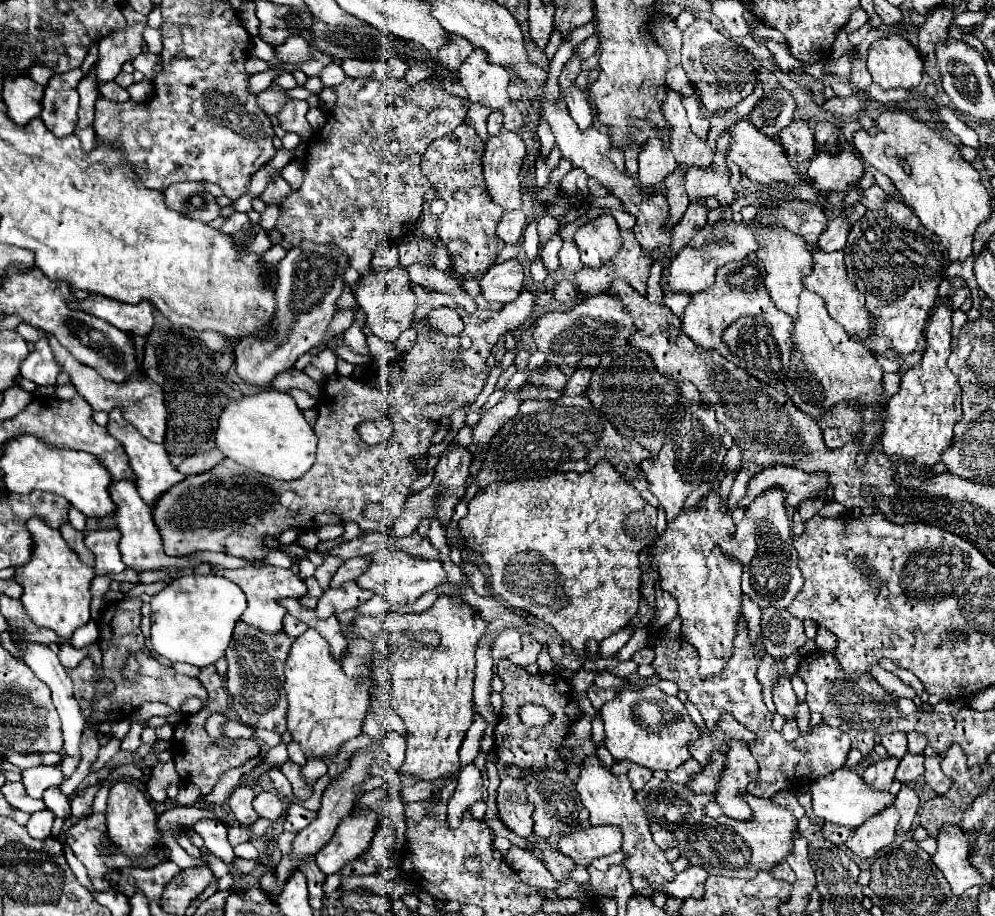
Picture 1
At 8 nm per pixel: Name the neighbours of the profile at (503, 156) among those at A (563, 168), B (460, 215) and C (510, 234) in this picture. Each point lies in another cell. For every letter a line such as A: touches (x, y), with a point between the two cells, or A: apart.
A: apart
B: touches (485, 182)
C: touches (511, 211)

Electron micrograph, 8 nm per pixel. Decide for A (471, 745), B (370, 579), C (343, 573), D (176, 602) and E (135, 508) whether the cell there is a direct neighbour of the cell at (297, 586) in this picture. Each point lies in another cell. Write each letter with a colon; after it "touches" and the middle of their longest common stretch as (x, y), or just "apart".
A: apart
B: apart
C: apart
D: touches (237, 585)
E: touches (250, 565)

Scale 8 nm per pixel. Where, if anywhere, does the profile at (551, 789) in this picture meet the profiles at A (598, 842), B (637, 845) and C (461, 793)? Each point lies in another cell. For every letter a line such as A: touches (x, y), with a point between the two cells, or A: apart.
A: touches (570, 833)
B: touches (579, 796)
C: apart

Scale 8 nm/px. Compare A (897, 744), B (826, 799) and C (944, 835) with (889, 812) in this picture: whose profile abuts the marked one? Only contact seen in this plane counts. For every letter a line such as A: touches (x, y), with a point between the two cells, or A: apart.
A: apart
B: touches (872, 815)
C: apart

